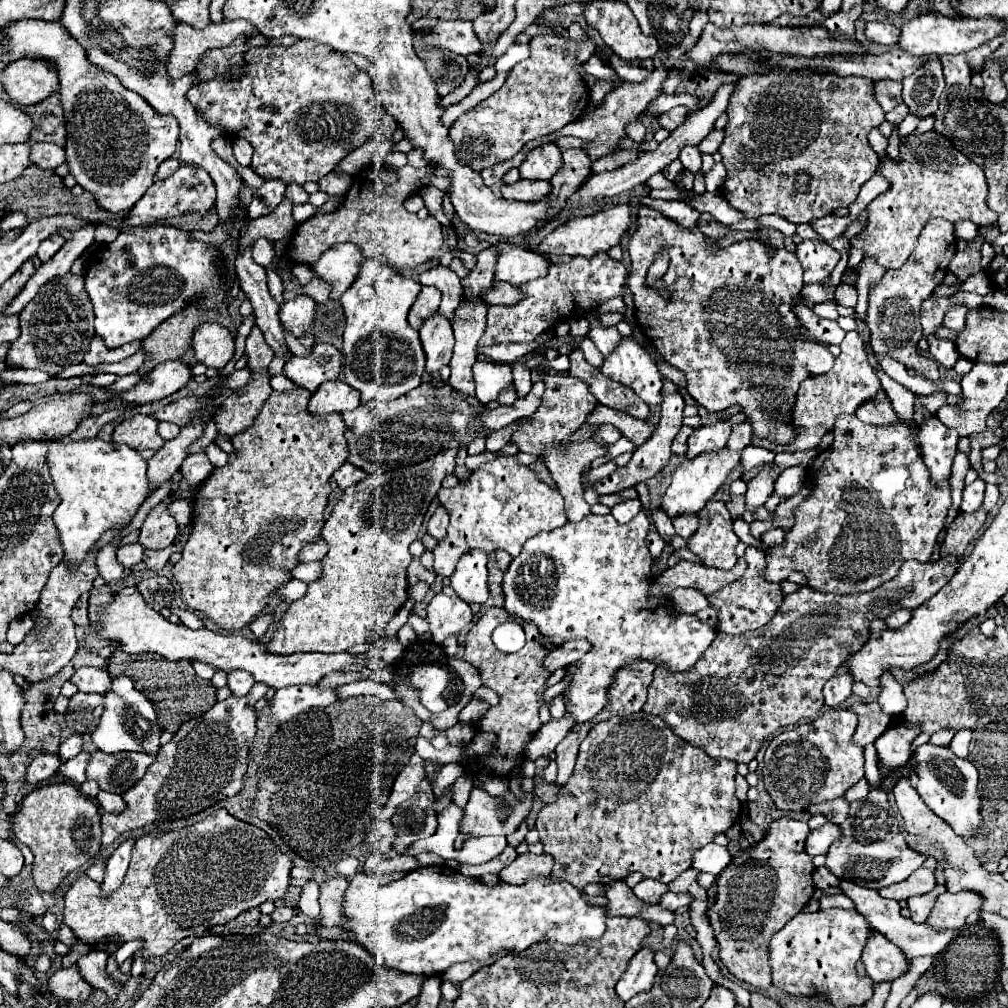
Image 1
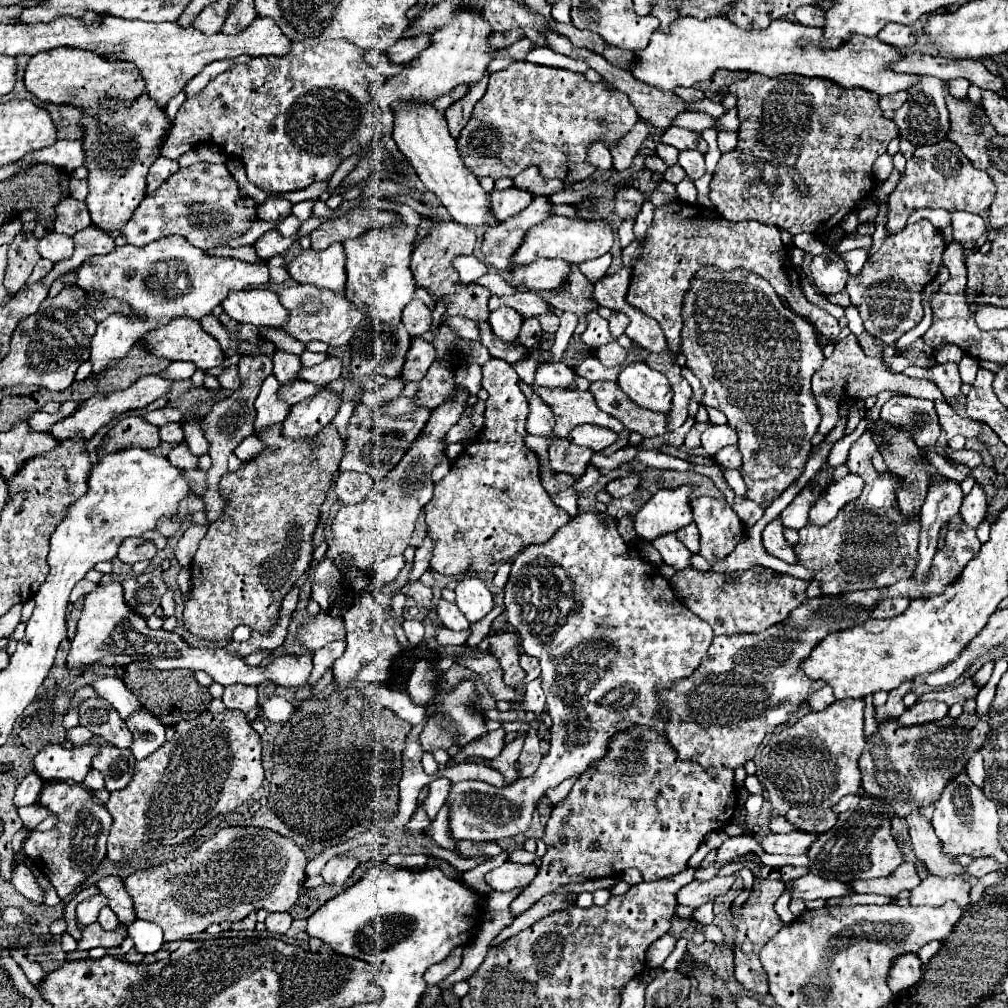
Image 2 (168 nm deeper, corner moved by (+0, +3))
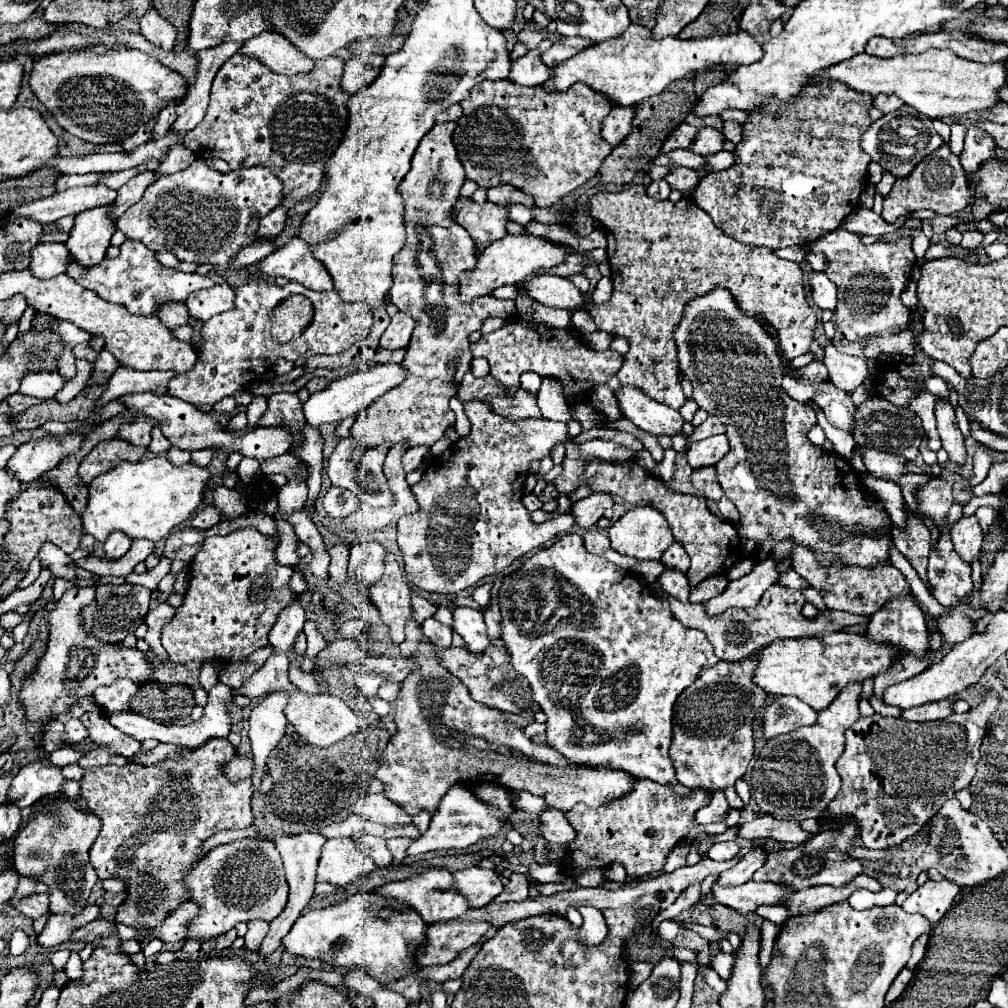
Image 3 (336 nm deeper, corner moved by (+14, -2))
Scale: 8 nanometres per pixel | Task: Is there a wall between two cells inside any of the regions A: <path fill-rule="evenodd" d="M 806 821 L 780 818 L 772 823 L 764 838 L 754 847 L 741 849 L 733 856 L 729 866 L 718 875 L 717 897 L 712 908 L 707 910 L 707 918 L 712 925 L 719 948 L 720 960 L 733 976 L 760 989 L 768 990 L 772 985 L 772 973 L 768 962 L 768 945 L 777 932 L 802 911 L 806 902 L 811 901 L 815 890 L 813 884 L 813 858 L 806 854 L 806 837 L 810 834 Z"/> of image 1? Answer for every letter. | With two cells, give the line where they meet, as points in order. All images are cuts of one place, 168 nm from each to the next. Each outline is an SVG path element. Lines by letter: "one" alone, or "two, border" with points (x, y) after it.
A: one

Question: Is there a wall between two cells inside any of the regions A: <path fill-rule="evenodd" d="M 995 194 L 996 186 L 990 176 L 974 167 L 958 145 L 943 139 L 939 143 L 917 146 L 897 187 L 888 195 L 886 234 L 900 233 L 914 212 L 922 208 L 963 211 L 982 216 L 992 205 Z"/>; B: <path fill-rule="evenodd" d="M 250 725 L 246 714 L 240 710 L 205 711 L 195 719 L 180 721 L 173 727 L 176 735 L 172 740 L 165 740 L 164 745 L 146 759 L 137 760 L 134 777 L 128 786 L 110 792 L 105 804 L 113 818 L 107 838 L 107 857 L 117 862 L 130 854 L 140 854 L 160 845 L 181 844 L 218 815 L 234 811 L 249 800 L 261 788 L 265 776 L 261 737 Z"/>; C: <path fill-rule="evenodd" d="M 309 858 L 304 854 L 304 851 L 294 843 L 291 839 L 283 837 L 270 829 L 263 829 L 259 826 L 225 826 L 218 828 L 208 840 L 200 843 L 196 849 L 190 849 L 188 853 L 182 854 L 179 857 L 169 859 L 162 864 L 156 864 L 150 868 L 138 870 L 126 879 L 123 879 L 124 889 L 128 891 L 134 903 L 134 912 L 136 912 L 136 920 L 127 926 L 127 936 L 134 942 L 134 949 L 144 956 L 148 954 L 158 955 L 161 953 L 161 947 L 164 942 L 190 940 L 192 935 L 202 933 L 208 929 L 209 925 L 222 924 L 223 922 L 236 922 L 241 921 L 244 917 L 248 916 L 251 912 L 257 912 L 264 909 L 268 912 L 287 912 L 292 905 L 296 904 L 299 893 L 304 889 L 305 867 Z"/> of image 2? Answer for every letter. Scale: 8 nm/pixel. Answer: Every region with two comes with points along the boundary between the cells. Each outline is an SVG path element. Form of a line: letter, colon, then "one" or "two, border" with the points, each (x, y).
A: one
B: one
C: two, border (136, 919), (155, 922), (161, 928), (163, 938), (166, 941)

